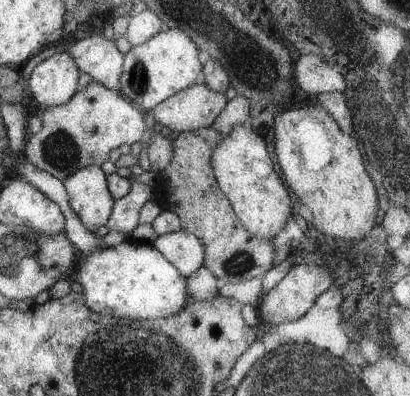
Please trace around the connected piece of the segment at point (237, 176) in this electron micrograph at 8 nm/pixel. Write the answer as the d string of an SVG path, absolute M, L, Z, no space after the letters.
M247 124L235 126L231 134L225 135L215 146L211 154L211 168L235 215L251 234L272 240L283 230L289 218L299 219L292 214L289 190L275 172L265 140L253 128L247 128Z

